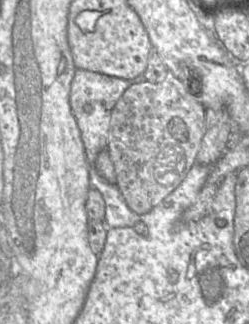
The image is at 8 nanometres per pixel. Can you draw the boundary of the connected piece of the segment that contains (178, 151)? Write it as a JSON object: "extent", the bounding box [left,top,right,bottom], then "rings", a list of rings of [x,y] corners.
{"extent":[108,70,205,214],"rings":[[[169,70],[161,82],[131,85],[111,114],[108,151],[117,175],[116,185],[136,214],[150,212],[186,177],[205,132],[204,106]]]}

